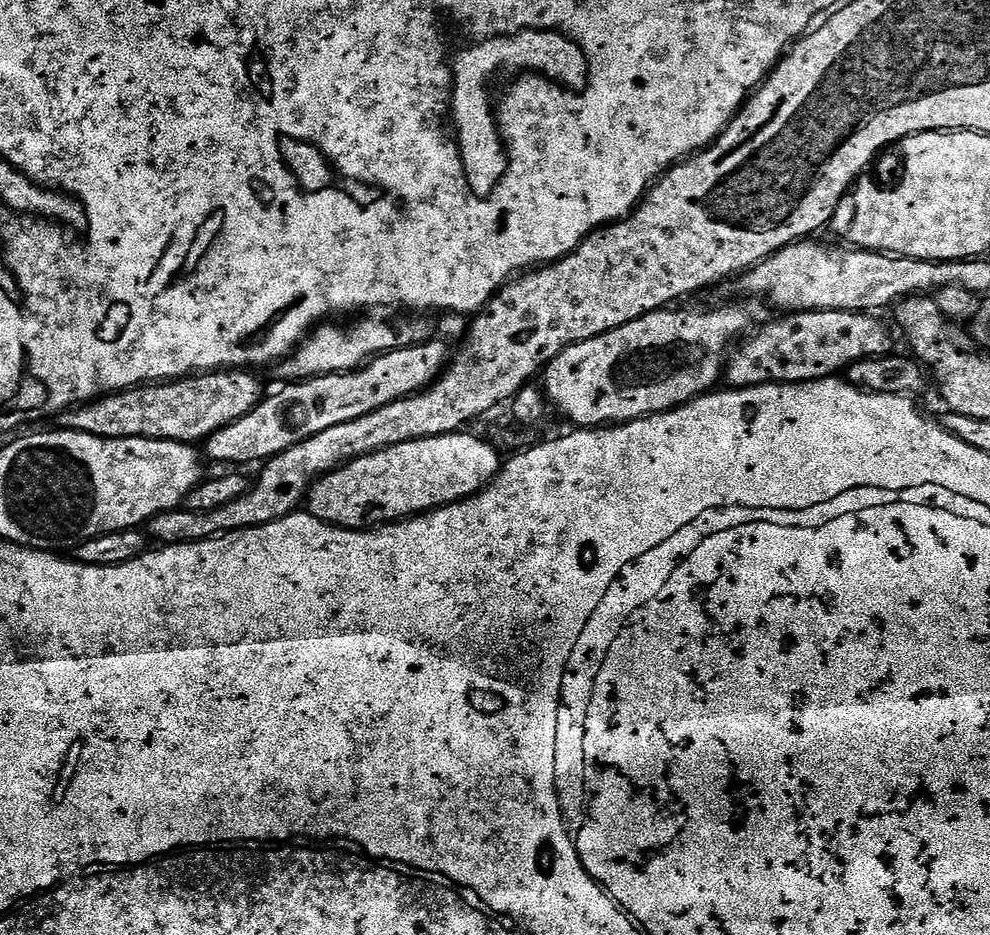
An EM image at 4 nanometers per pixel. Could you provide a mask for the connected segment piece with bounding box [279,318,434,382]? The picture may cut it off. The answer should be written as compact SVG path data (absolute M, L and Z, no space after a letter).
M408 319L412 320L396 320L393 324L388 320L356 320L353 324L321 323L313 327L296 351L279 365L281 381L303 382L335 372L355 372L381 352L393 352L396 348L409 348L412 344L423 344L433 339L434 332L424 321L427 319Z

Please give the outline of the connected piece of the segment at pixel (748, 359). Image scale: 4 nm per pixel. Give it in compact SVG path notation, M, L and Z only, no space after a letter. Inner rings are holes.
M830 310L793 312L781 317L781 320L762 325L756 333L753 331L745 335L731 349L726 360L726 384L728 380L729 389L750 390L763 384L824 382L839 377L836 376L839 372L840 375L847 373L854 362L887 356L893 351L892 336L876 314Z

